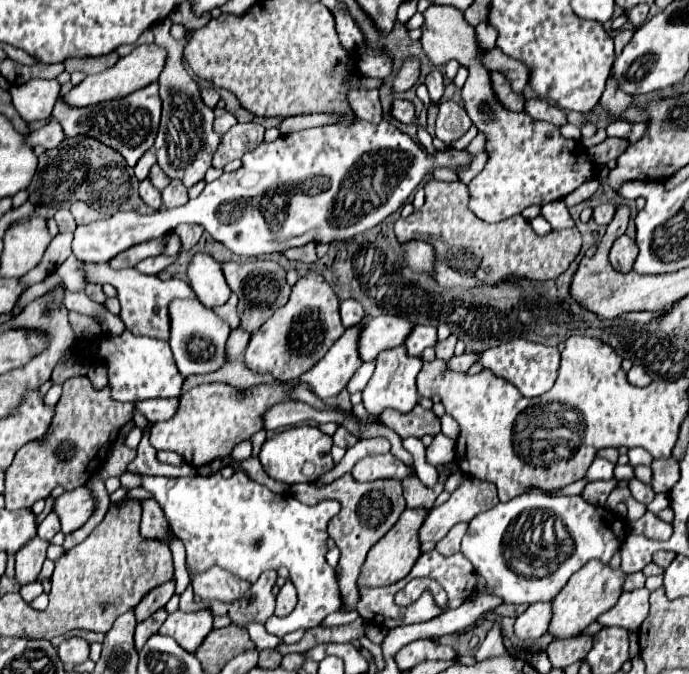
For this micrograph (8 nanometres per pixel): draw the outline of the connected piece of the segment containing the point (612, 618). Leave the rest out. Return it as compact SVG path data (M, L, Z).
M635 589L631 593L623 593L613 609L603 613L597 623L603 627L623 627L627 631L639 631L641 623L649 613L649 591Z

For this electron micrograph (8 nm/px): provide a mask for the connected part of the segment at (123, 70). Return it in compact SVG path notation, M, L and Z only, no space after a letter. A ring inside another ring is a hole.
M155 43L151 45L139 45L137 49L133 49L127 57L119 59L115 67L111 69L105 69L103 73L99 75L89 75L85 77L77 87L73 87L67 95L65 95L65 101L69 105L75 105L75 107L87 107L87 105L97 105L101 101L111 101L111 99L119 99L119 97L125 97L137 89L143 89L147 87L149 83L155 83L159 79L159 73L163 71L165 67L165 59L167 59L167 51L165 47L159 47Z

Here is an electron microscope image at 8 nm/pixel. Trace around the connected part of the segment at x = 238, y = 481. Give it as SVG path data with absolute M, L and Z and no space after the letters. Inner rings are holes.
M235 471L231 479L223 479L221 473L213 477L141 477L143 489L151 491L157 499L157 503L163 507L173 533L183 541L187 549L187 569L189 571L205 571L211 565L219 565L227 569L229 573L237 575L239 579L245 579L253 583L263 571L267 569L279 569L287 567L291 575L291 583L295 585L299 593L299 603L287 617L269 617L265 623L267 633L277 635L283 639L283 635L297 631L297 629L311 629L325 619L325 615L339 609L341 597L339 597L339 585L335 579L333 567L327 565L325 553L327 553L327 523L329 519L339 511L337 501L321 501L315 507L303 505L293 495L277 495L269 491L267 487L255 483L249 479L243 471Z

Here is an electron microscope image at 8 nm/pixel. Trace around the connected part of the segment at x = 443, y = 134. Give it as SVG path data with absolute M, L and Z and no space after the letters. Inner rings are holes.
M443 101L439 105L439 117L437 117L437 127L435 127L437 139L449 145L451 141L465 135L469 127L471 127L471 119L461 103Z

